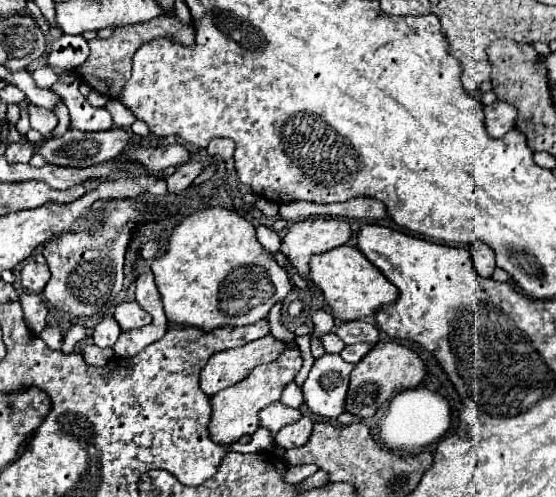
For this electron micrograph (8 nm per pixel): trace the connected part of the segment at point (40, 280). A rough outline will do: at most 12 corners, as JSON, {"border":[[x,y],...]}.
{"border":[[27,262],[21,270],[23,288],[41,294],[51,278],[47,264]]}

